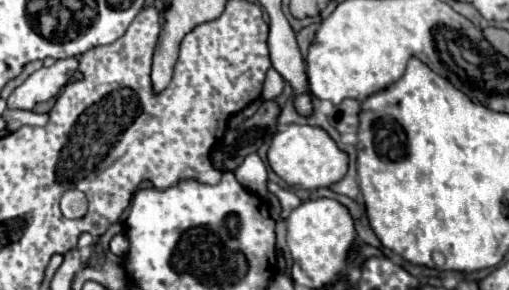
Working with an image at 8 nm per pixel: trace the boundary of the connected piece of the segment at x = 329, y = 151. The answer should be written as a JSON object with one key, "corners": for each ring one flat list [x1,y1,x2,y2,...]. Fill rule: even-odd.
{"corners":[[289,124,285,130,277,132,271,140,267,160,271,170,287,184,287,186,301,186,303,190,317,190,327,188,333,182,341,180,347,172,347,154,343,154,331,136,313,126,299,126]]}

